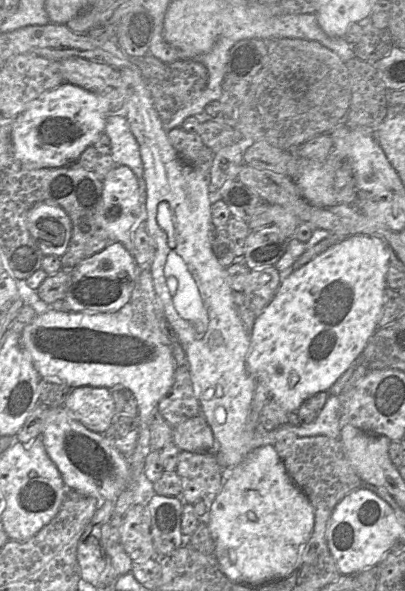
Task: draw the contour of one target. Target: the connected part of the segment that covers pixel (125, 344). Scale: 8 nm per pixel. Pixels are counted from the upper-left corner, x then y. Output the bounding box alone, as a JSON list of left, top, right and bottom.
[21,304,176,516]

